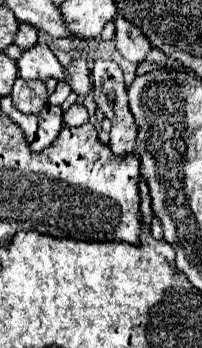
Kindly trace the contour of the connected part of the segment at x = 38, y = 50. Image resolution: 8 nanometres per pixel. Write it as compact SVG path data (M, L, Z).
M35 44L33 48L25 50L23 56L17 60L17 68L23 80L47 80L47 78L55 78L57 82L65 80L65 72L59 60L45 44Z

